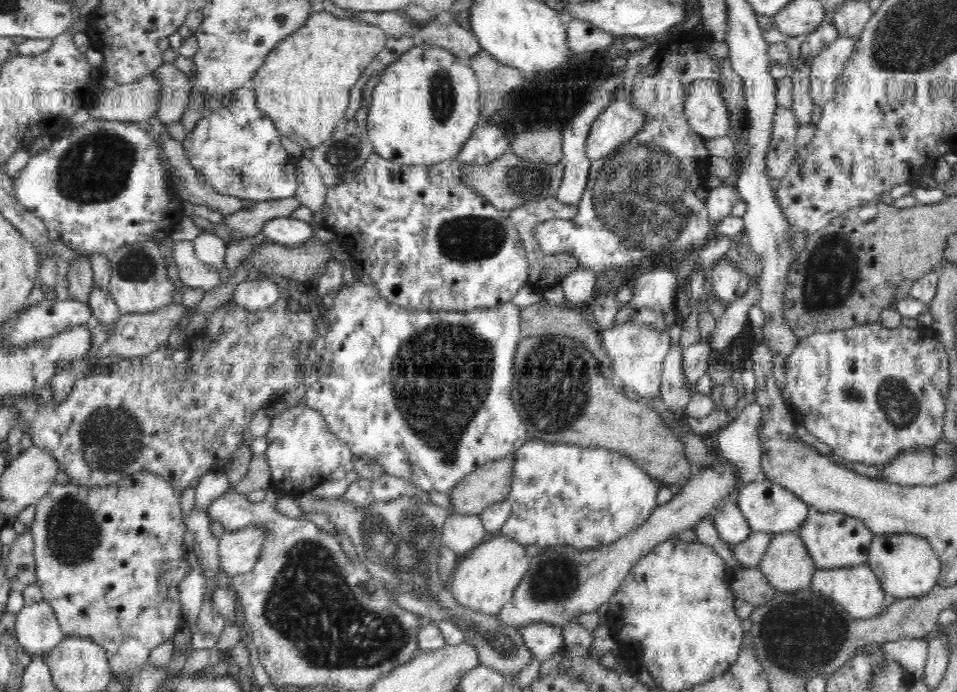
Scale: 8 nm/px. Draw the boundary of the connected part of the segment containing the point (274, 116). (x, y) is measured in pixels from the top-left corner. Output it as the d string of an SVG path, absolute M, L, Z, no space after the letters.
M326 11L312 12L296 32L276 44L252 76L250 85L255 91L258 108L274 121L281 136L290 138L303 149L313 149L327 143L334 131L343 127L352 84L357 84L363 70L384 48L386 41L385 32L381 28L366 22L339 18Z

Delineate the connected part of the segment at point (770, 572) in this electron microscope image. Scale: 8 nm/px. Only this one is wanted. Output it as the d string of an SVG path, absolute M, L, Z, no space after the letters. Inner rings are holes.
M798 531L774 534L758 569L778 591L810 586L818 570Z

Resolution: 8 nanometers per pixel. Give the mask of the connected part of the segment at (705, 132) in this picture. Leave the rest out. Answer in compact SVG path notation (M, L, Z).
M696 80L684 102L688 125L706 139L731 134L731 114L720 92L718 82Z

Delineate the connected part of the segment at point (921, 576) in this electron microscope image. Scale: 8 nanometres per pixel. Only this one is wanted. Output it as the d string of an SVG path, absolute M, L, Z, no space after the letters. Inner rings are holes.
M914 534L875 535L868 551L868 567L878 577L883 591L891 598L915 597L938 586L941 563L932 545L922 536Z

